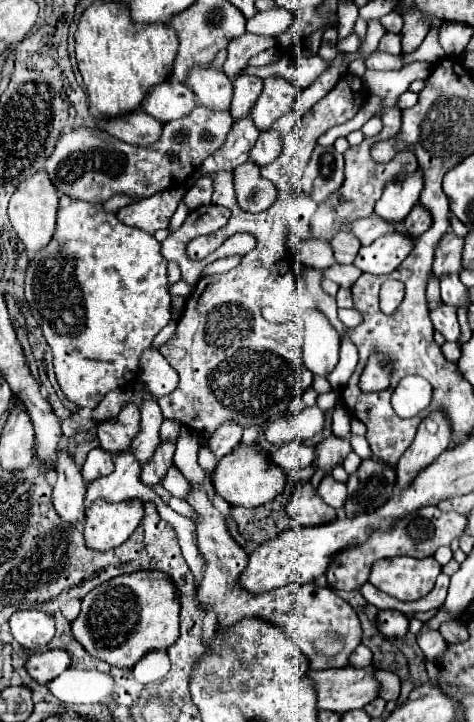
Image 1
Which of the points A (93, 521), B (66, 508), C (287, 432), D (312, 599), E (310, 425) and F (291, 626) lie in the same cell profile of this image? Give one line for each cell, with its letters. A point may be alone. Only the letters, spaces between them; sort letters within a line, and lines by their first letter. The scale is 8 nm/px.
A
B
C E
D F

